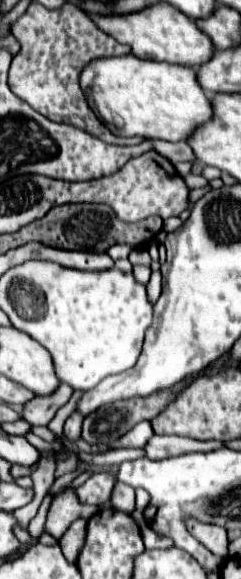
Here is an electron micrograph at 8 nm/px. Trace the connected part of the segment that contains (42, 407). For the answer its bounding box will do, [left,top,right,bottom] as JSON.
[21,384,73,426]

